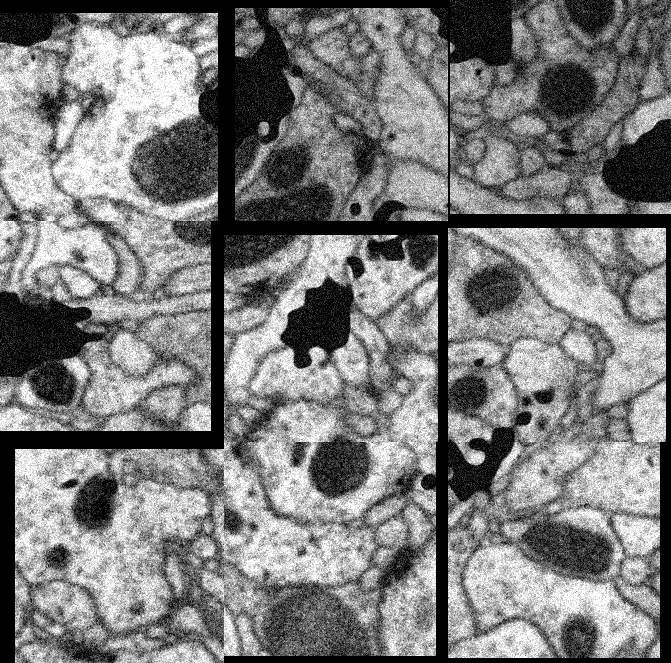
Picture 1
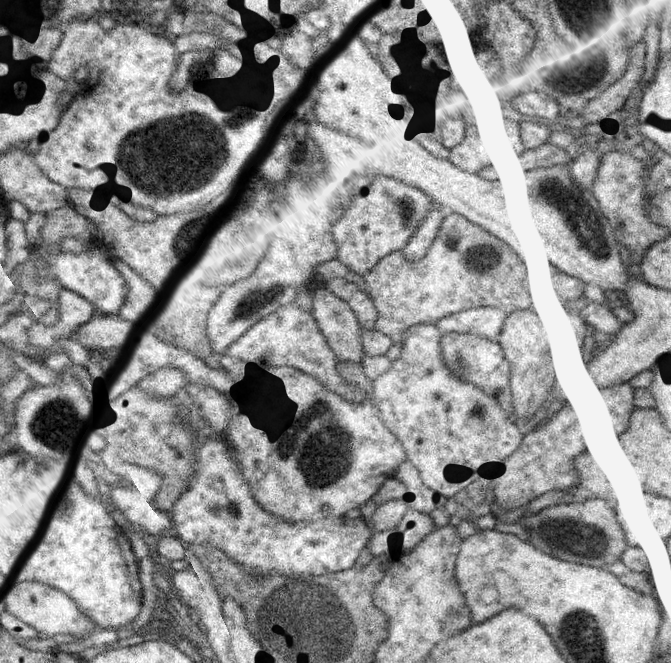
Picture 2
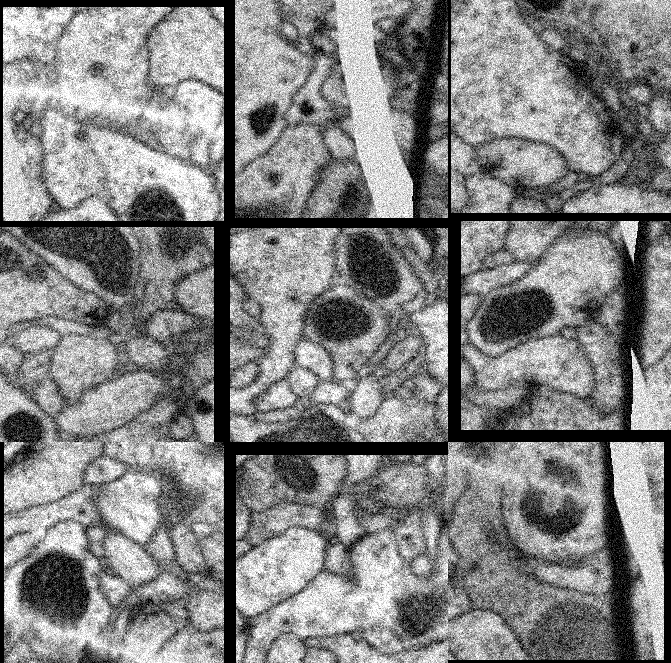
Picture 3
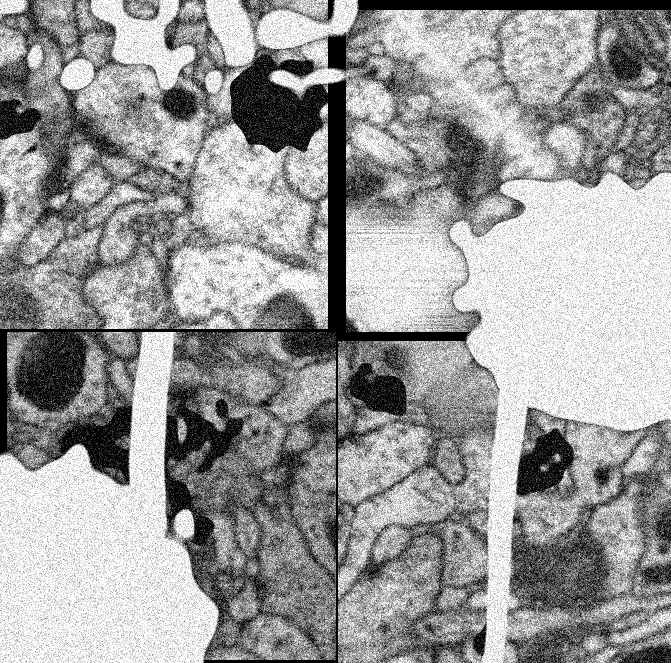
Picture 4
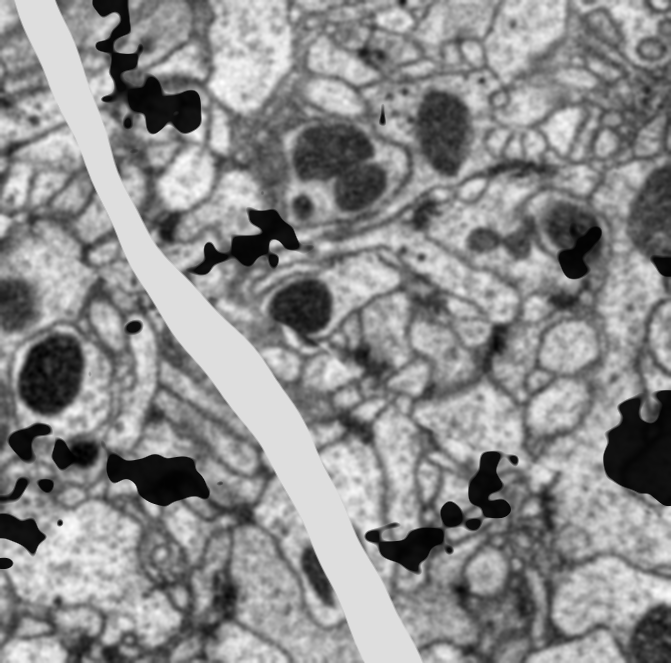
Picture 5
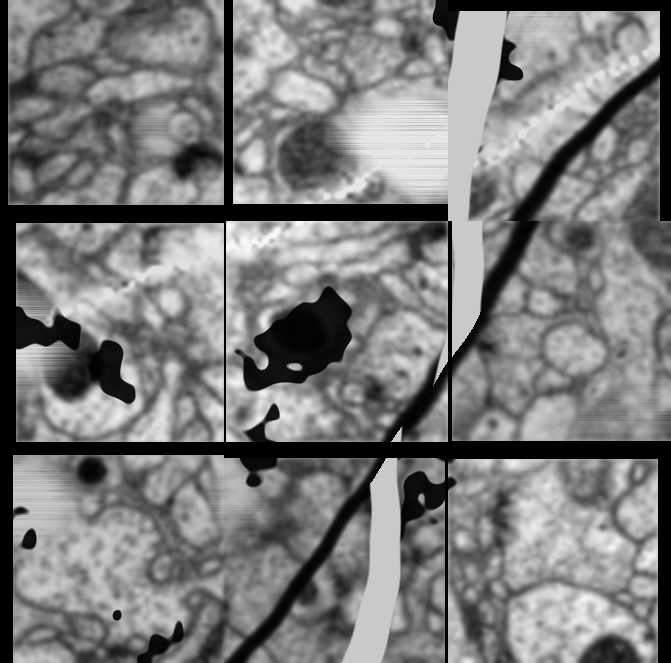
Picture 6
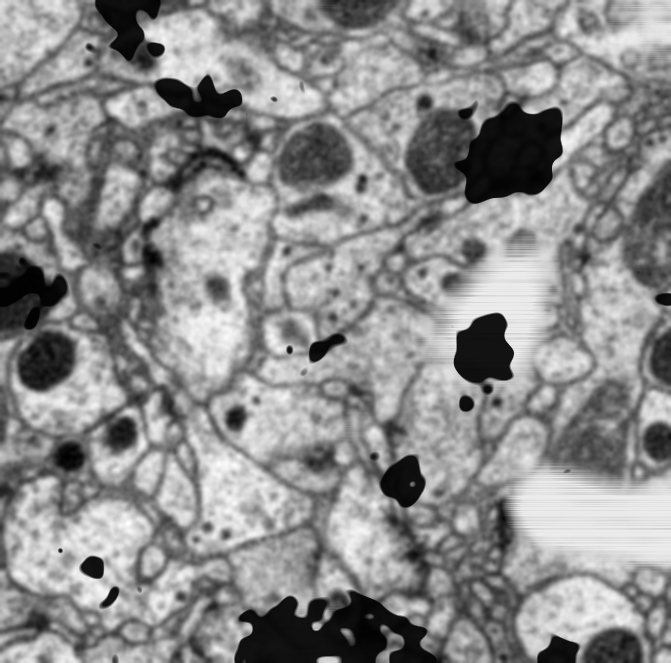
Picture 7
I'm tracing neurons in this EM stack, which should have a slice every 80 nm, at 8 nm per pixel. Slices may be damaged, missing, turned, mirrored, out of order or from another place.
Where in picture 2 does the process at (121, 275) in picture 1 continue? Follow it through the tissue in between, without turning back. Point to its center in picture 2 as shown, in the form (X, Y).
(142, 299)

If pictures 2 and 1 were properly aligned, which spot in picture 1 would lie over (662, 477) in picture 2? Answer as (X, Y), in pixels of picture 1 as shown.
(640, 497)

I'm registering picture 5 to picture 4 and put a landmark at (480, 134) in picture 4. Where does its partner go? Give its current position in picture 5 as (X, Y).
(456, 103)

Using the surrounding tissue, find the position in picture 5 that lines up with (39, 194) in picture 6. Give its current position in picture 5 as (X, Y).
(43, 207)

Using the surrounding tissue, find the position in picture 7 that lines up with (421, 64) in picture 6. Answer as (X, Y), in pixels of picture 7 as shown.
(432, 74)

